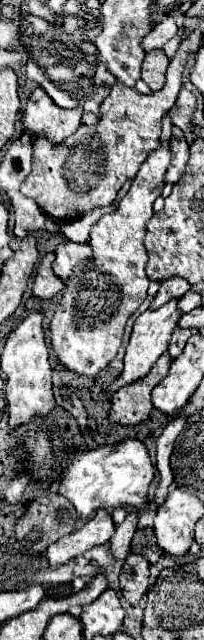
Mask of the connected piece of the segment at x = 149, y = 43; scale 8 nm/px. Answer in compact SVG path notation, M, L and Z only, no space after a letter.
M164 16L162 22L158 26L154 26L154 30L144 38L144 50L150 52L154 48L164 48L164 44L174 38L178 34L178 26L174 24L172 16Z

